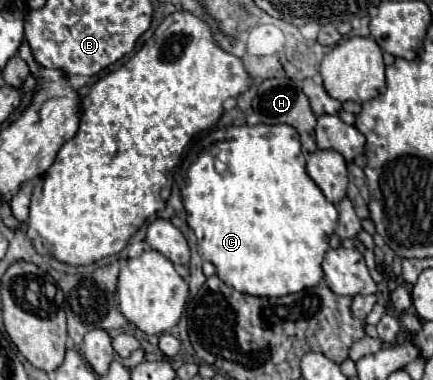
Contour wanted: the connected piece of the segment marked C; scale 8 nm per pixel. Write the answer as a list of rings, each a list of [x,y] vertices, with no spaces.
[[[243,124],[243,126],[233,126],[233,138],[231,140],[216,142],[203,149],[199,158],[189,166],[187,184],[185,184],[185,190],[181,190],[183,204],[187,210],[187,224],[195,230],[195,236],[199,242],[199,252],[201,252],[203,260],[211,262],[217,270],[217,276],[227,286],[233,286],[237,292],[259,297],[285,296],[285,294],[301,292],[305,288],[313,288],[323,278],[321,262],[325,258],[325,252],[329,250],[329,238],[337,226],[337,208],[323,196],[321,188],[309,178],[309,174],[305,172],[305,158],[297,158],[299,154],[301,154],[301,142],[299,142],[299,134],[293,126],[289,126],[289,124],[277,124],[277,126],[267,126],[267,124],[247,126],[247,124]]]

